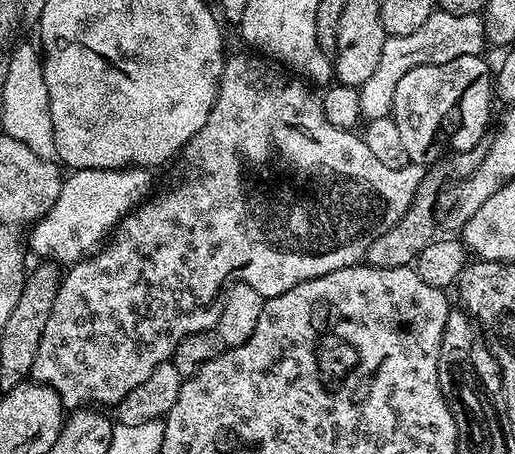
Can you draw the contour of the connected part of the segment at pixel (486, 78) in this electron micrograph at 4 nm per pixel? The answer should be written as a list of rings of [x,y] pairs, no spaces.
[[[482,55],[462,56],[453,58],[453,62],[417,66],[409,70],[409,74],[401,78],[401,82],[397,82],[397,94],[393,94],[393,115],[405,138],[405,151],[412,164],[424,163],[423,136],[444,132],[451,136],[455,146],[463,146],[468,140],[465,133],[459,132],[459,120],[463,124],[471,124],[475,120],[475,112],[479,116],[490,114],[491,100],[493,101],[493,68],[483,59]]]

